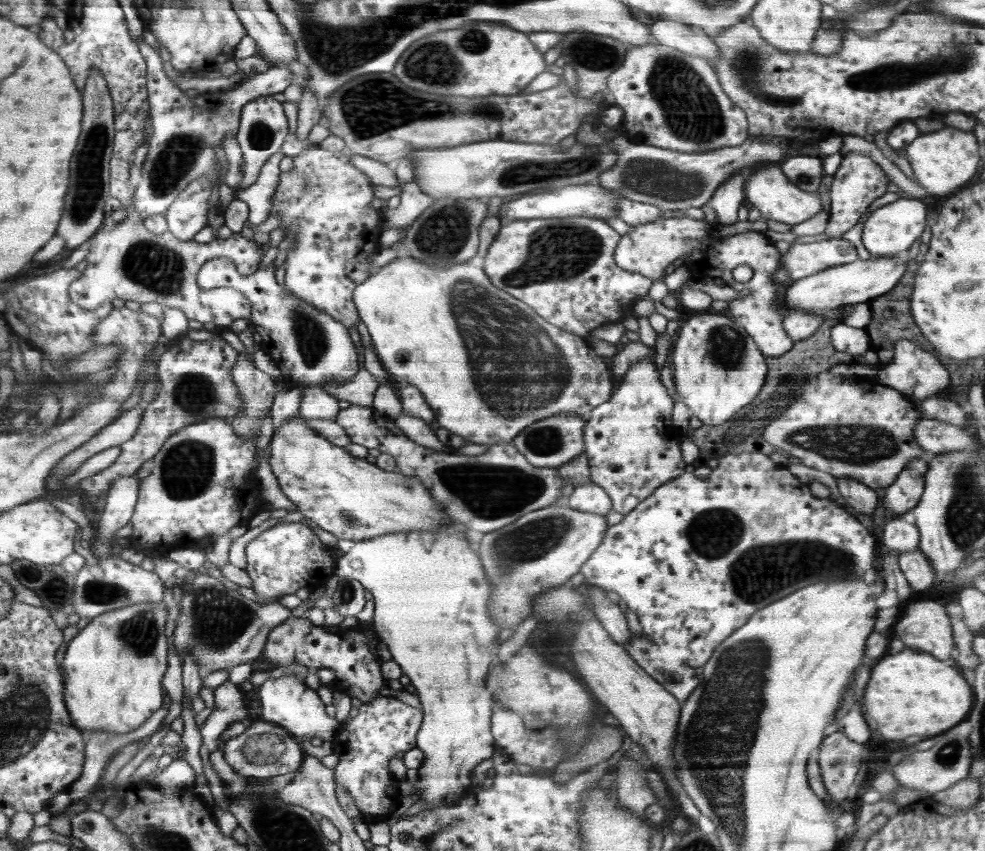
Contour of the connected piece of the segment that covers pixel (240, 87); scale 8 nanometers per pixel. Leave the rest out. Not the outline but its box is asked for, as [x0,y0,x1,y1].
[132,39,309,219]

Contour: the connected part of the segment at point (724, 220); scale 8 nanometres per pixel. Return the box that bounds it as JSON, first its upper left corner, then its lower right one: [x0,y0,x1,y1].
[708,174,746,225]

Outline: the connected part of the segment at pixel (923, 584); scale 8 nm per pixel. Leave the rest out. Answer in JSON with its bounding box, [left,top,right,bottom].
[899,550,934,593]

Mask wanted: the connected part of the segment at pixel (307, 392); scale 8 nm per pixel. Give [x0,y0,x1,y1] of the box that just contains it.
[299,387,340,419]

